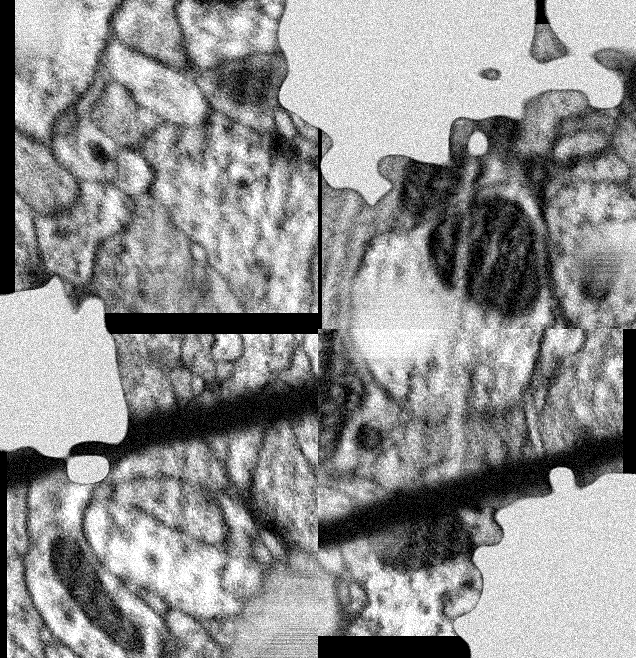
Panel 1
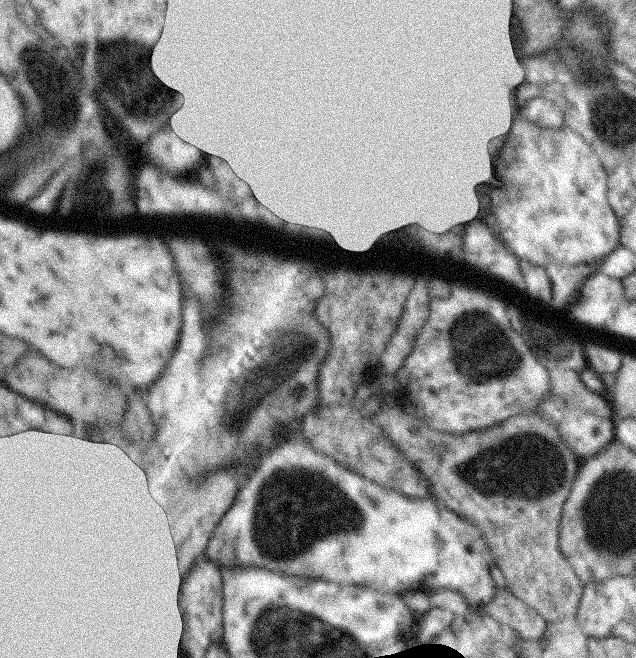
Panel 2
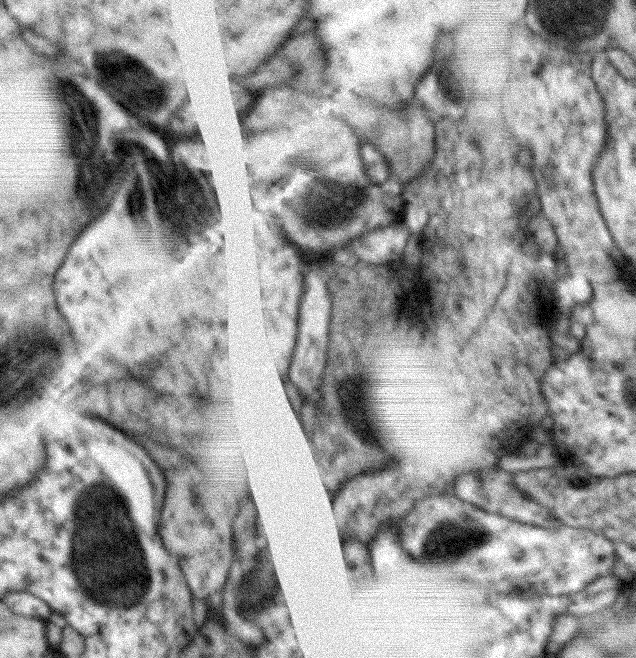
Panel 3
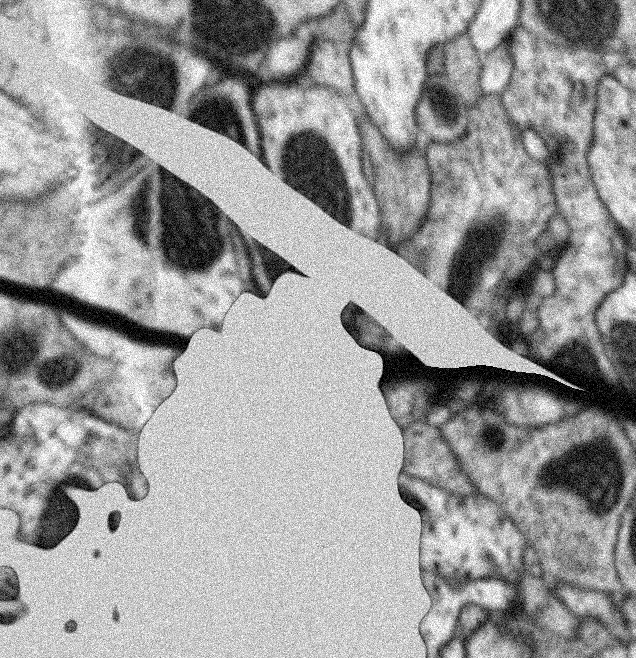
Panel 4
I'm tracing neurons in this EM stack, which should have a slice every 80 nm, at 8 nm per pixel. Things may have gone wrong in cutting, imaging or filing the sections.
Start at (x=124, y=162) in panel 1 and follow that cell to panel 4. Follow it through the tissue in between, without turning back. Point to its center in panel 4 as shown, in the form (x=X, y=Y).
(x=497, y=70)

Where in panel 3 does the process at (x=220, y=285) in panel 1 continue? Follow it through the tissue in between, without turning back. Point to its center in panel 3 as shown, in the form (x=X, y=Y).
(x=579, y=290)

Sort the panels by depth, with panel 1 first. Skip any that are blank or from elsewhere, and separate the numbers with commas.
1, 3, 4, 2

